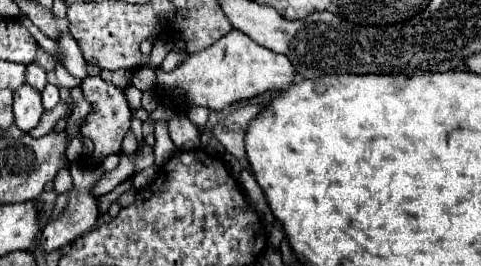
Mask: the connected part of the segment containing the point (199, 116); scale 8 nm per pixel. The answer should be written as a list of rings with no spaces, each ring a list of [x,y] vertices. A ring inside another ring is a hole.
[[[190,107],[188,111],[188,119],[196,125],[196,127],[204,127],[206,121],[208,121],[208,109],[202,109],[202,107]]]

